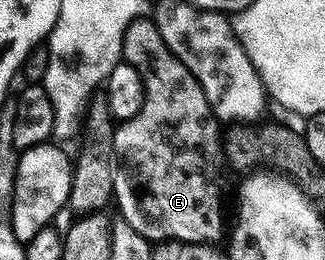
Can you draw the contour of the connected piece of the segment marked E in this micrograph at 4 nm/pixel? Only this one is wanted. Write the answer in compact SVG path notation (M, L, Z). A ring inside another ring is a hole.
M137 18L130 22L130 26L124 35L122 42L122 60L128 64L140 75L140 81L144 87L144 97L142 98L142 106L138 110L138 114L134 114L134 118L116 124L116 133L112 139L112 151L114 160L118 167L115 169L112 177L112 190L114 193L115 207L120 207L123 223L129 224L139 236L144 236L149 242L175 242L177 244L211 244L217 243L216 239L220 235L225 235L226 224L224 228L224 164L226 165L226 144L220 140L221 121L216 119L212 113L210 102L206 98L206 94L202 90L202 86L194 78L194 74L190 74L190 70L186 70L186 66L182 66L182 62L172 53L170 46L166 46L166 42L162 42L162 34L158 30L155 19Z

